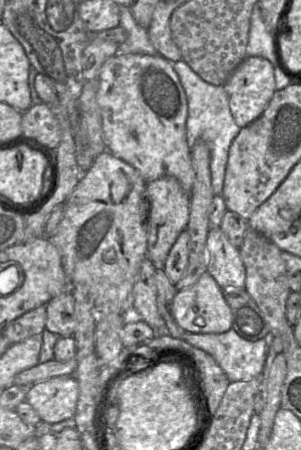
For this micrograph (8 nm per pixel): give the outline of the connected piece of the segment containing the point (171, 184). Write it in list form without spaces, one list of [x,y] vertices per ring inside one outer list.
[[[164,176],[146,183],[148,200],[147,258],[156,269],[164,269],[168,254],[189,221],[190,193],[172,176]]]

